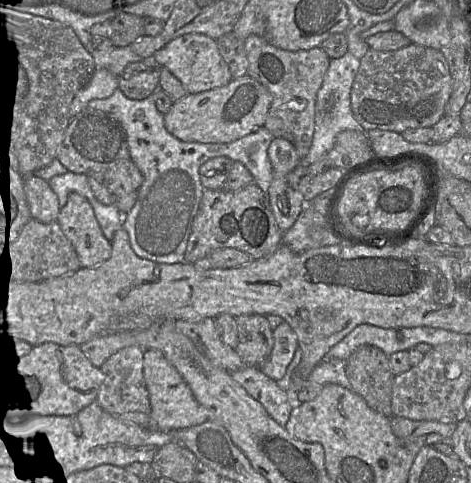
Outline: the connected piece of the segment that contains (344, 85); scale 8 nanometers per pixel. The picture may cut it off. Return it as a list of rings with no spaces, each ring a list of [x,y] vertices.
[[[347,51],[342,57],[330,59],[328,70],[317,93],[315,105],[315,129],[308,154],[300,159],[301,166],[309,166],[323,158],[333,147],[336,136],[345,130],[364,132],[355,120],[350,103],[350,91],[358,72],[360,60]]]

